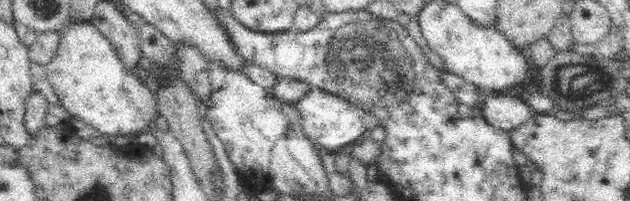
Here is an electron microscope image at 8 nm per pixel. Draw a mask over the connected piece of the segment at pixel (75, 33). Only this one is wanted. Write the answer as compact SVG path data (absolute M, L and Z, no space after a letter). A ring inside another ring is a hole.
M91 23L65 24L60 33L62 43L58 55L45 65L46 77L59 106L71 118L82 119L107 137L138 134L154 123L159 116L156 98L138 77L126 71L109 42Z

